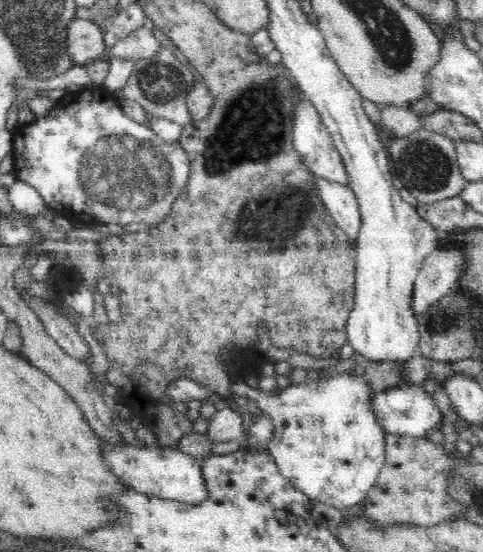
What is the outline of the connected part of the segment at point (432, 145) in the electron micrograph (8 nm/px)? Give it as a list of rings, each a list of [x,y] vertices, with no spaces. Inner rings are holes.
[[[415,130],[406,136],[396,137],[388,148],[392,165],[402,186],[419,204],[432,204],[461,193],[467,180],[462,176],[453,140],[431,130]]]

